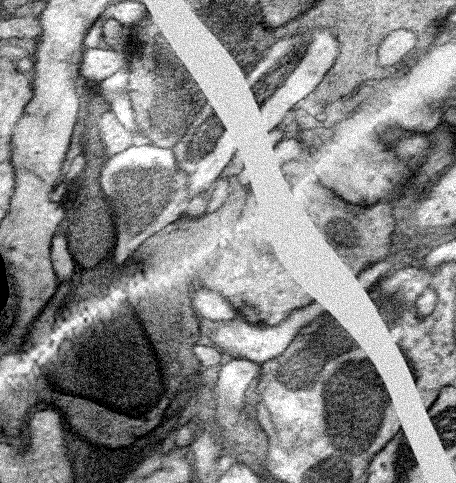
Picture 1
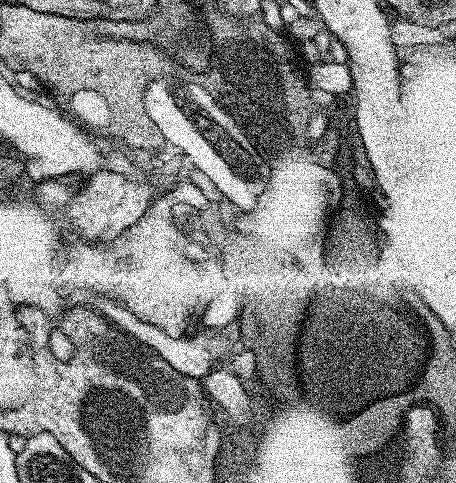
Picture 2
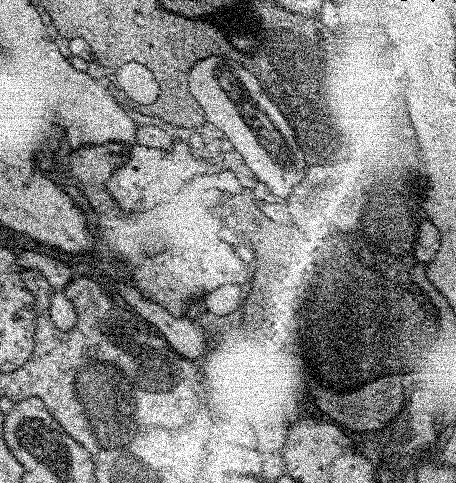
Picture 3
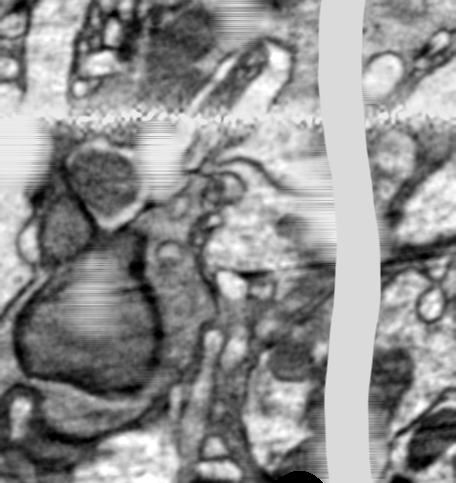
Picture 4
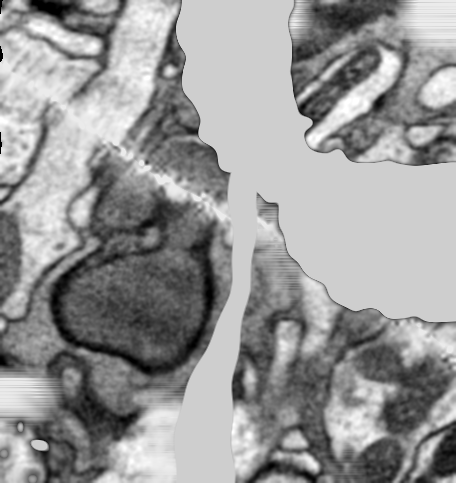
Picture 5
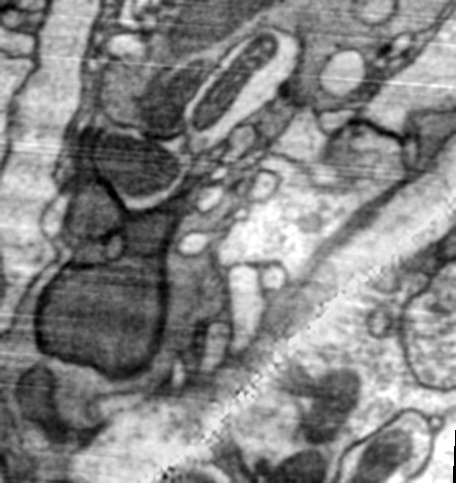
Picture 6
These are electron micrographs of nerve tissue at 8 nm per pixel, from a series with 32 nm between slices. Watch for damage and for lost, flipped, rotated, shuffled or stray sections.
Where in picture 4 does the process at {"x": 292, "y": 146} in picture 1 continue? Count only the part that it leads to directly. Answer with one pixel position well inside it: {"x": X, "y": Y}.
{"x": 269, "y": 234}

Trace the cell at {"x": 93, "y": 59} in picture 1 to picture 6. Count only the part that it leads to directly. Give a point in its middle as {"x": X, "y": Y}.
{"x": 133, "y": 50}

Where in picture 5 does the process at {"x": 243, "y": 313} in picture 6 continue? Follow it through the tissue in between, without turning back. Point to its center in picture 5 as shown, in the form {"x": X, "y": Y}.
{"x": 320, "y": 306}

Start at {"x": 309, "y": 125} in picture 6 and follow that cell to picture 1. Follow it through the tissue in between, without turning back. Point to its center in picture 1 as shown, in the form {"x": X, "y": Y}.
{"x": 363, "y": 173}

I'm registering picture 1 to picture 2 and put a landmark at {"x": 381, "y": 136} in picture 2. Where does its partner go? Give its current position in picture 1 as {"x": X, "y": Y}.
{"x": 52, "y": 129}

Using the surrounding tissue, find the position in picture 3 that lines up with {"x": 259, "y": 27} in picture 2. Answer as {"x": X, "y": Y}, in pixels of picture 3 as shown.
{"x": 314, "y": 21}

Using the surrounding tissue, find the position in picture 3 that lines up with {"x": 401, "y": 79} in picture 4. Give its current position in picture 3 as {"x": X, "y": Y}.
{"x": 119, "y": 87}

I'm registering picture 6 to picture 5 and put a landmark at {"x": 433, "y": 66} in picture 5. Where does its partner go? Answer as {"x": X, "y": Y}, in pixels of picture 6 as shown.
{"x": 329, "y": 51}

